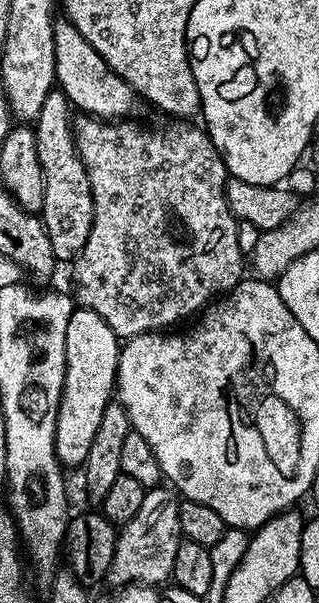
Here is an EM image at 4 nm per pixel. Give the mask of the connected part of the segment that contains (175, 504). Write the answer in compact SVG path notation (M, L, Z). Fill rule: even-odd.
M171 487L147 489L142 498L142 507L128 524L119 529L114 550L114 562L106 577L107 583L115 586L147 584L160 586L171 577L174 570L174 554L182 539L180 534L181 501Z

